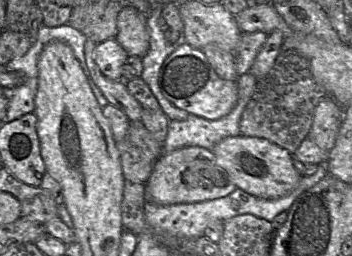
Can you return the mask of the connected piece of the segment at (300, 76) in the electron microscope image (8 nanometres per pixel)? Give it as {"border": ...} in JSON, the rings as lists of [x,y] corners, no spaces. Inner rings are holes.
{"border":[[[283,43],[272,69],[256,83],[254,94],[240,119],[240,135],[266,139],[286,149],[293,155],[308,137],[312,128],[315,110],[326,95],[324,88],[315,81],[307,59]]]}

